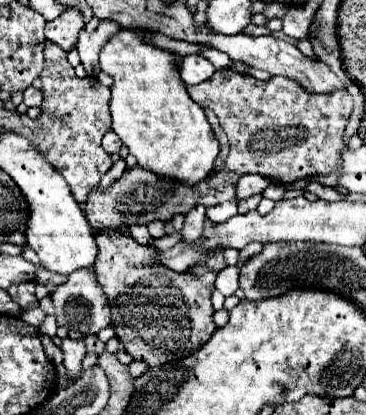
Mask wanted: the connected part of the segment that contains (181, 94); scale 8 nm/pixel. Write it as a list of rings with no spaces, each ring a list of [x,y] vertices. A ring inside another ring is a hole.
[[[121,29],[101,47],[99,65],[101,71],[113,77],[113,131],[129,147],[137,165],[187,185],[195,185],[209,177],[219,153],[219,141],[215,139],[203,109],[187,95],[177,55],[147,43],[135,31]]]

